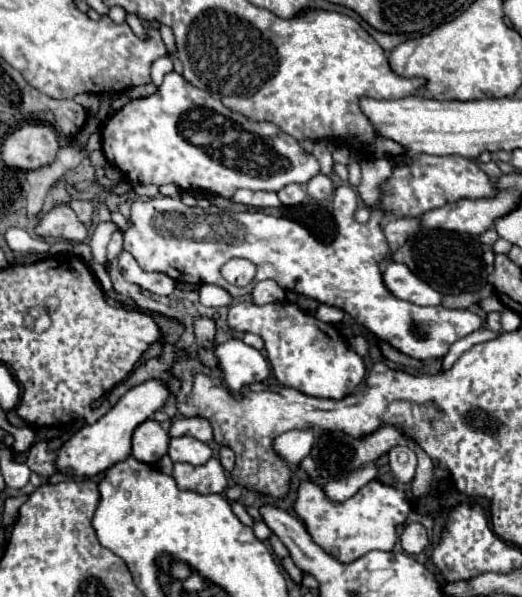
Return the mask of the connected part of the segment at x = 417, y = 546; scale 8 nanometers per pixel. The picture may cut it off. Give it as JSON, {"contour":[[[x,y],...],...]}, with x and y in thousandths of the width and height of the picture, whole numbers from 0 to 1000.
{"contour":[[[782,878],[766,898],[766,908],[770,908],[774,925],[782,925],[782,928],[808,925],[820,911],[820,898],[812,891],[812,881],[808,878]]]}

